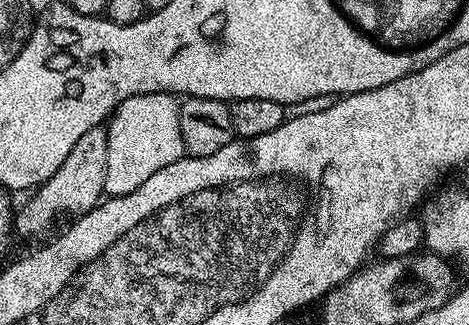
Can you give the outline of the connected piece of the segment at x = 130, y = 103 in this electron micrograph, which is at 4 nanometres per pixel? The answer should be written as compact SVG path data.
M143 94L128 98L121 106L117 106L106 123L108 132L108 151L106 152L105 195L120 198L123 194L134 192L154 176L154 172L166 168L166 164L174 164L185 157L186 151L182 144L182 128L178 124L180 102L170 94Z

